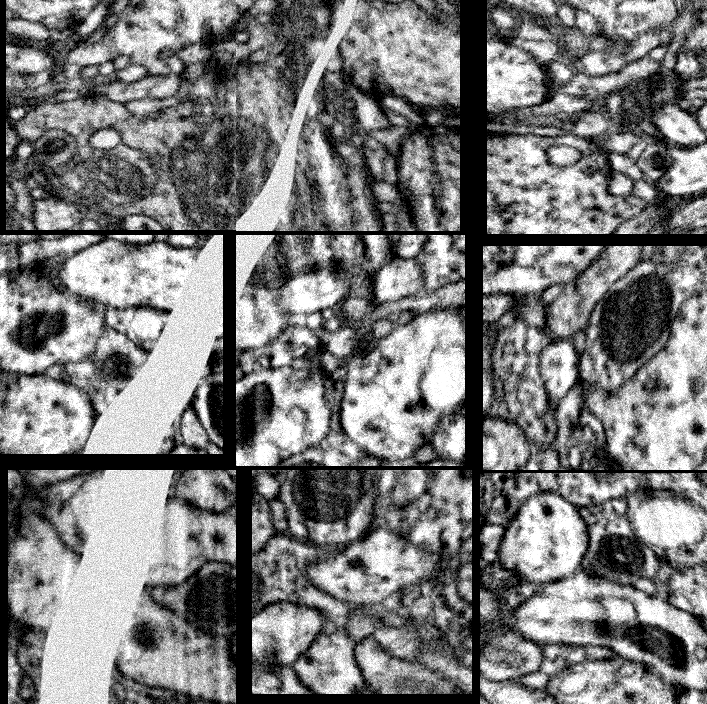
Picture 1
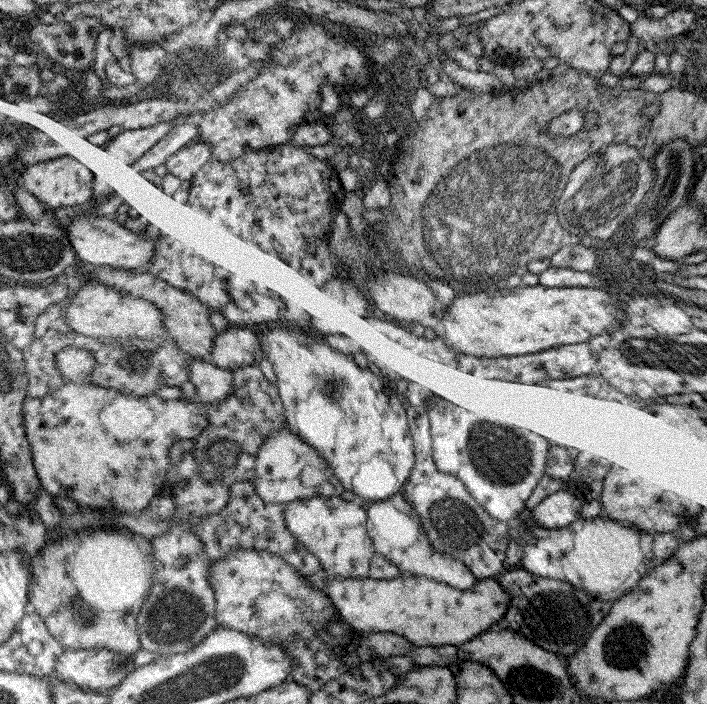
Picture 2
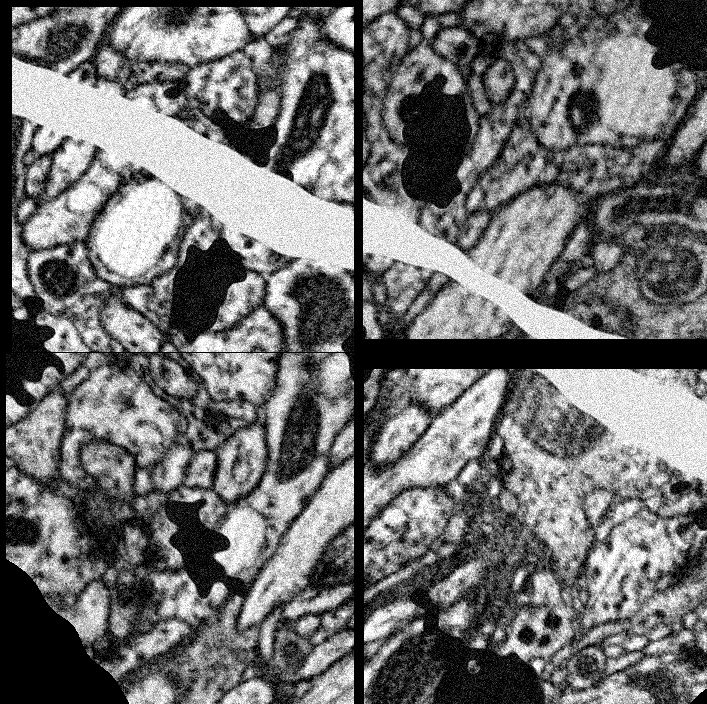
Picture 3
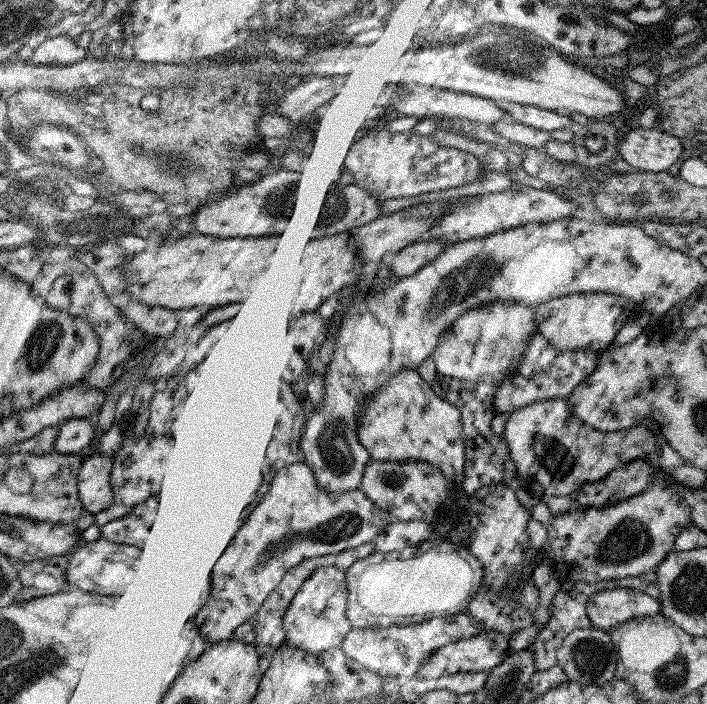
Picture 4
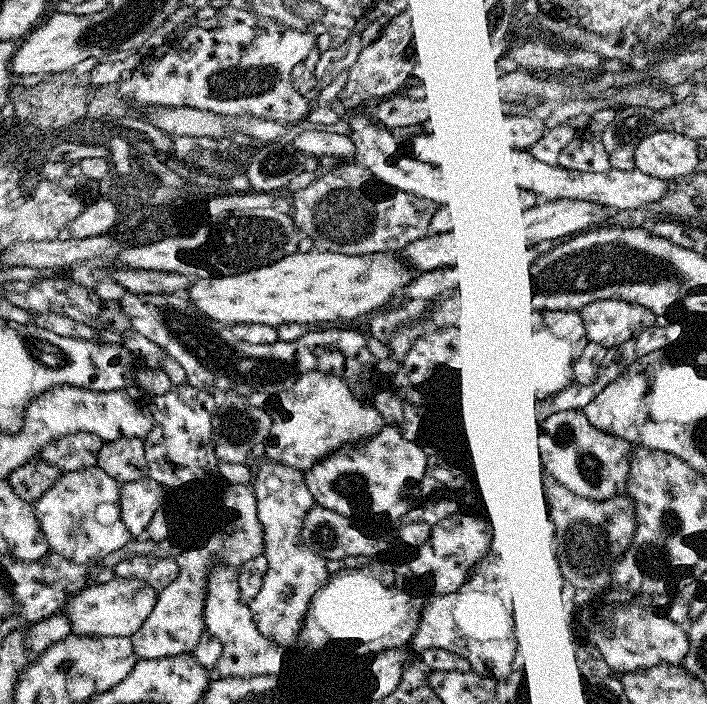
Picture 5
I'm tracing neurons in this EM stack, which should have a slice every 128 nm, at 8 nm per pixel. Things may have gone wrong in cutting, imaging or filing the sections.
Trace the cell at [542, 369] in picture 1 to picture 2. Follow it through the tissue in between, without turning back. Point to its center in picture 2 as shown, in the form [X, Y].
[215, 382]

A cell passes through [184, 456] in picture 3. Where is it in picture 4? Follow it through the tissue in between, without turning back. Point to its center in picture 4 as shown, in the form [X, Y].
[555, 382]

